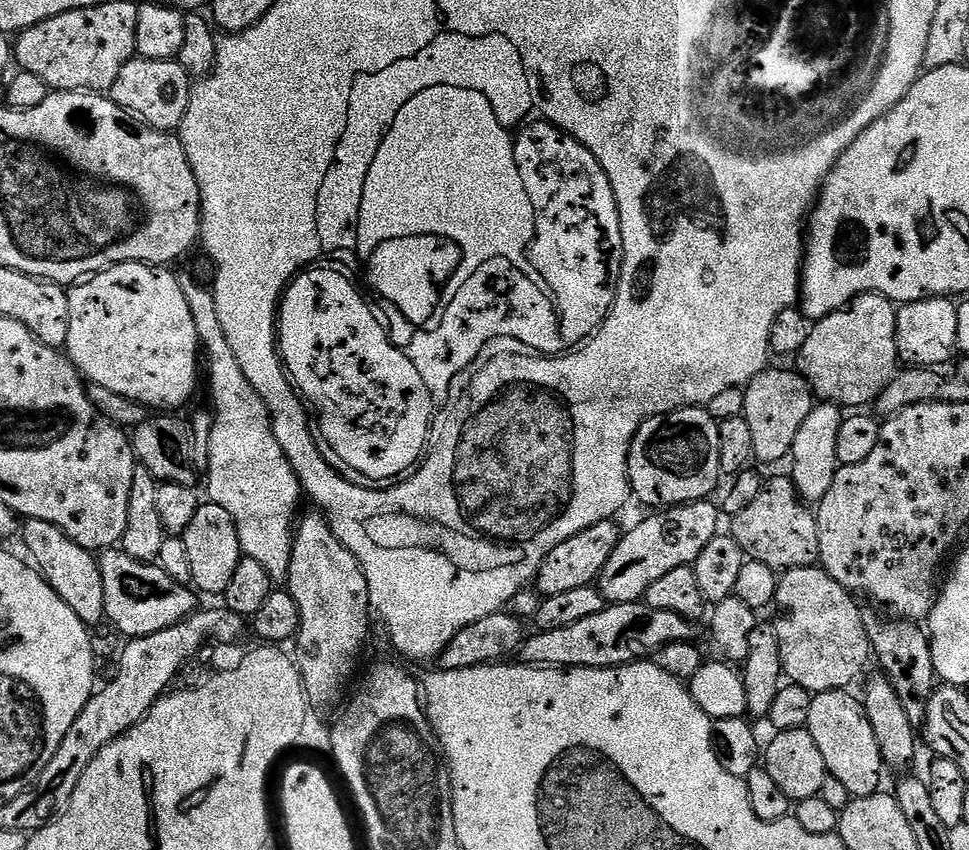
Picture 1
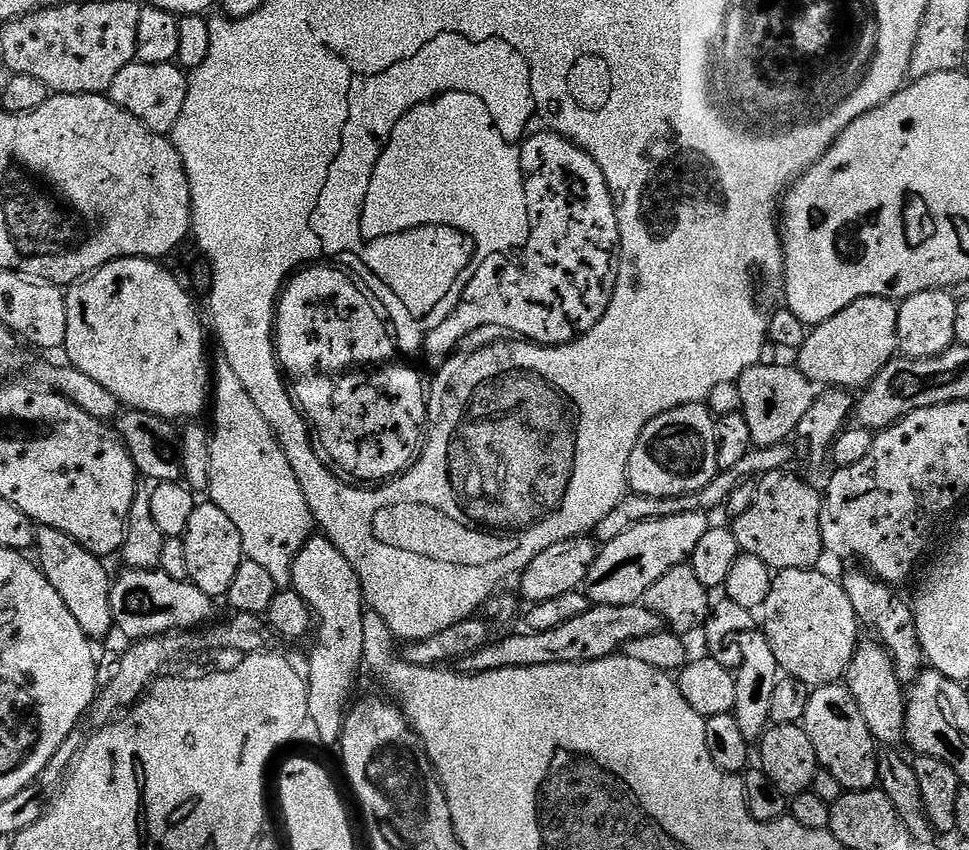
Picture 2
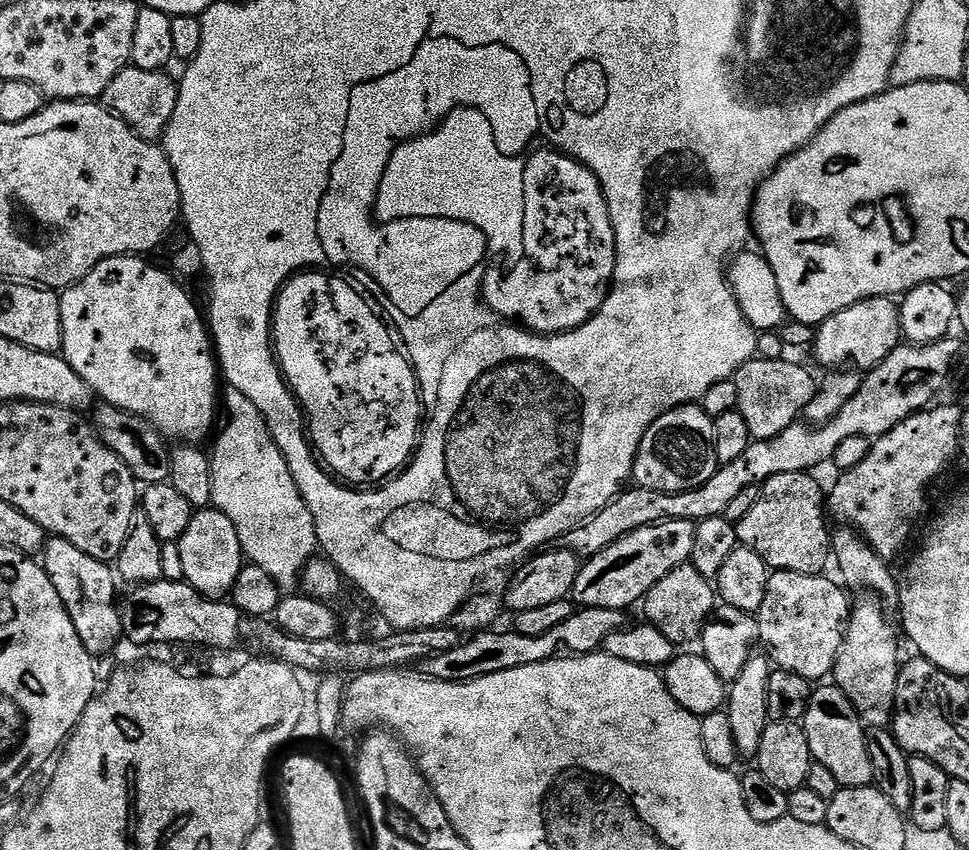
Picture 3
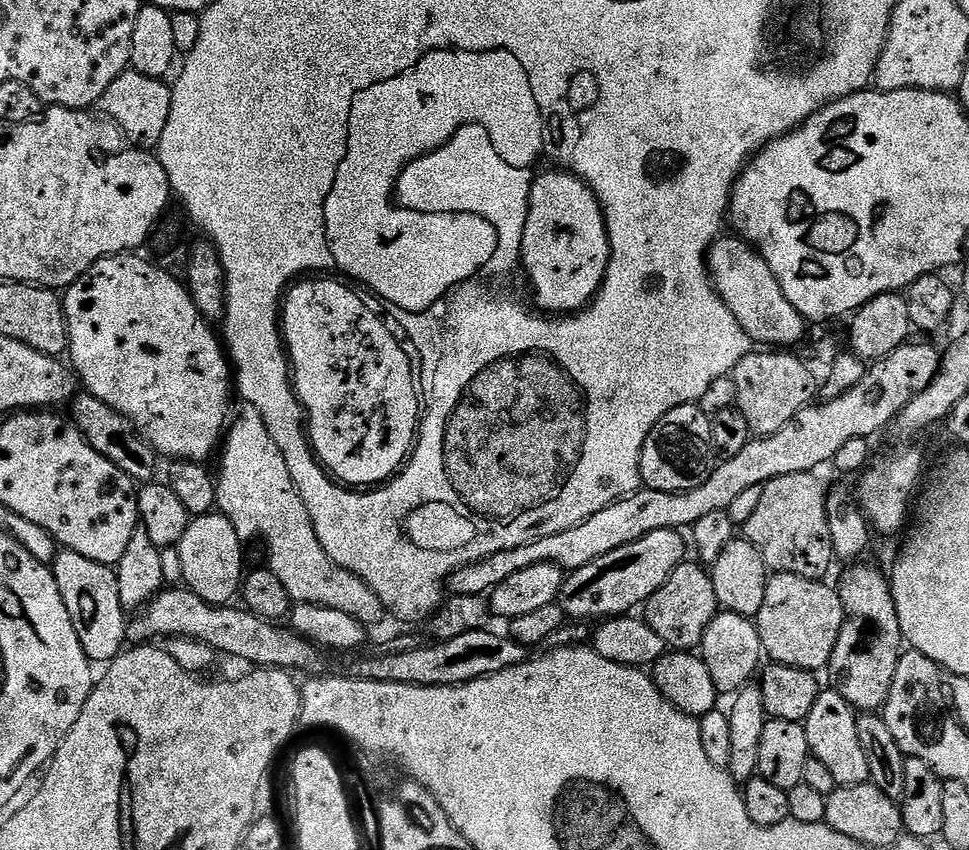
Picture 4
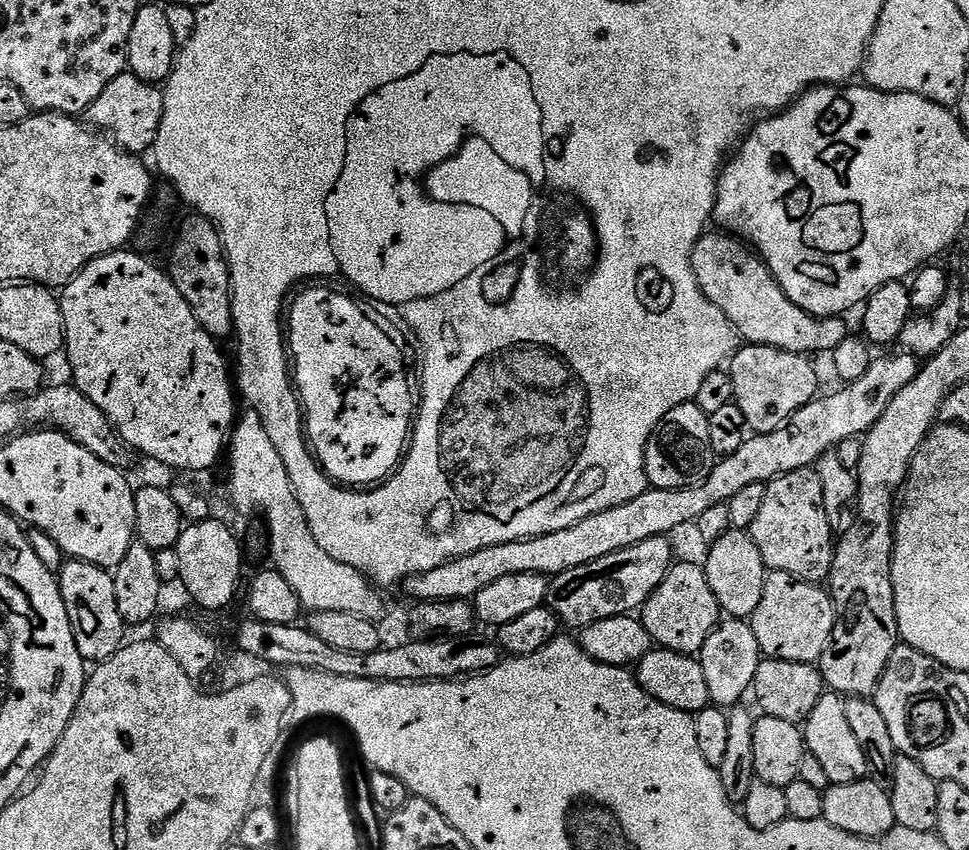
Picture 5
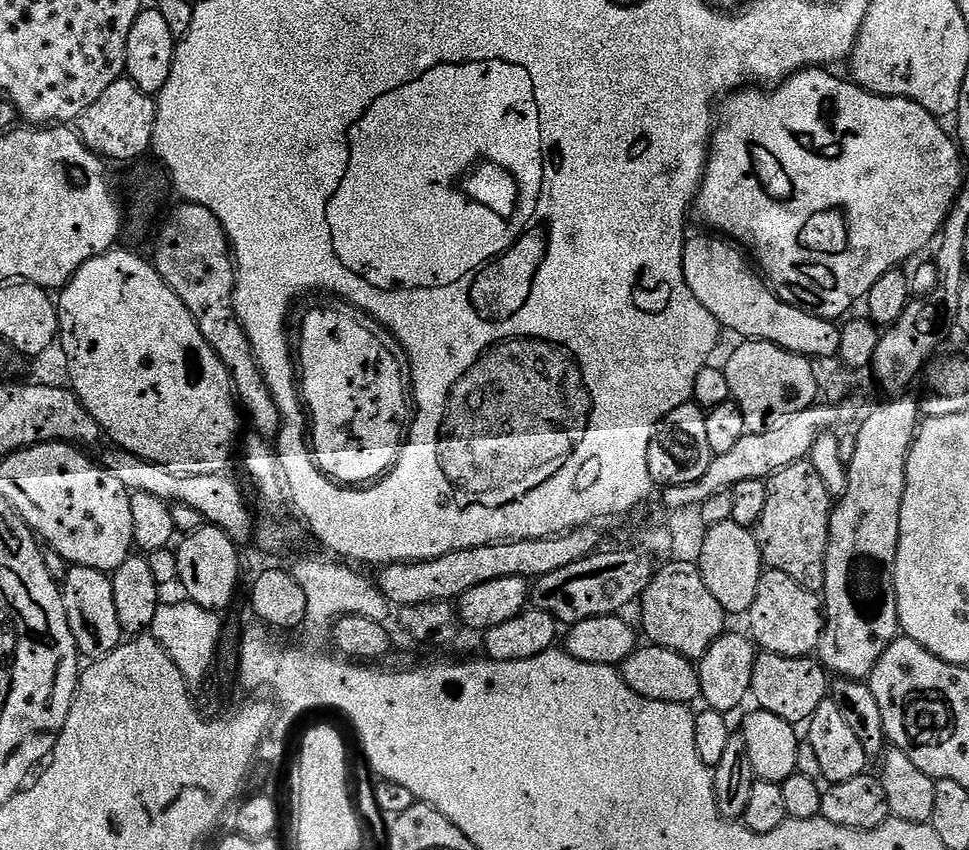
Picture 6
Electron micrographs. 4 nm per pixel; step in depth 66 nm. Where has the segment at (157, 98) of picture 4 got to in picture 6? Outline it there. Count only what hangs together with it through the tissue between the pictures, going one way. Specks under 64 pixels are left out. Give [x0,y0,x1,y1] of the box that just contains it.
[74,78,158,161]

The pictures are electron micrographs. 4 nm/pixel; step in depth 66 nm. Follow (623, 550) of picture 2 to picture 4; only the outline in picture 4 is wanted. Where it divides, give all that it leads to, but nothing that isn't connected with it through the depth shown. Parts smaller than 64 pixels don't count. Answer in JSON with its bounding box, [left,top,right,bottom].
[558,528,685,622]

